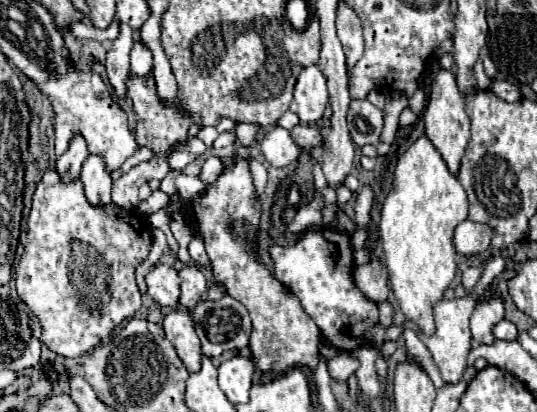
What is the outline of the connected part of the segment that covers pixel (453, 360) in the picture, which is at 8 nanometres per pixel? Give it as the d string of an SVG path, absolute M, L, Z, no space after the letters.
M494 257L486 269L482 279L478 281L478 285L474 287L474 293L462 299L442 299L440 303L436 303L434 307L434 319L436 319L436 333L432 337L426 335L418 335L422 339L422 343L428 347L428 351L432 353L434 363L440 369L440 375L446 383L458 383L462 379L462 373L466 369L466 361L468 361L468 353L472 349L472 337L470 337L470 327L468 327L468 319L472 315L472 311L476 309L476 299L484 293L484 289L494 281L494 277L498 277L502 271L506 269L506 259L504 257Z

